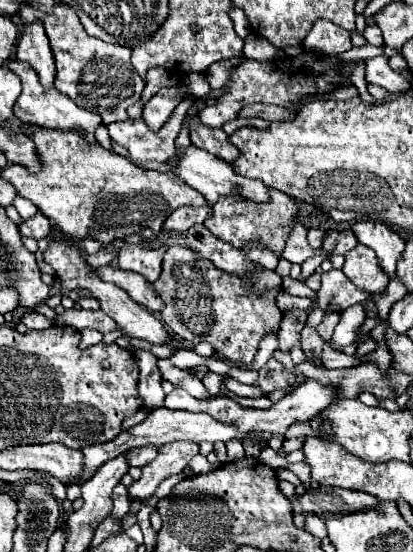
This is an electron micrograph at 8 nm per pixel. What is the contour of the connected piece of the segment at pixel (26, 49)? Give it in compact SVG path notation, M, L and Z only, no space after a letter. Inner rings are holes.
M42 23L26 25L26 29L18 41L16 59L28 63L38 73L44 89L54 87L56 65L54 65L54 55L50 53L50 43L48 43Z

